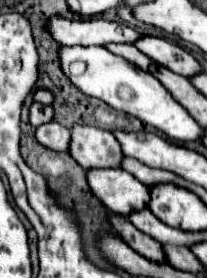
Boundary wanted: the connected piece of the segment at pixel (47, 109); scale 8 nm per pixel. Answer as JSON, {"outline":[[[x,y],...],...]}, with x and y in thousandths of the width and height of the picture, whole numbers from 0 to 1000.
{"outline":[[[164,367],[164,374],[145,381],[145,439],[155,439],[164,460],[184,460],[184,453],[203,453],[203,446],[232,446],[232,439],[251,439],[251,432],[261,432],[261,396],[251,396],[251,381],[213,381],[213,374],[193,374],[193,367]]]}

